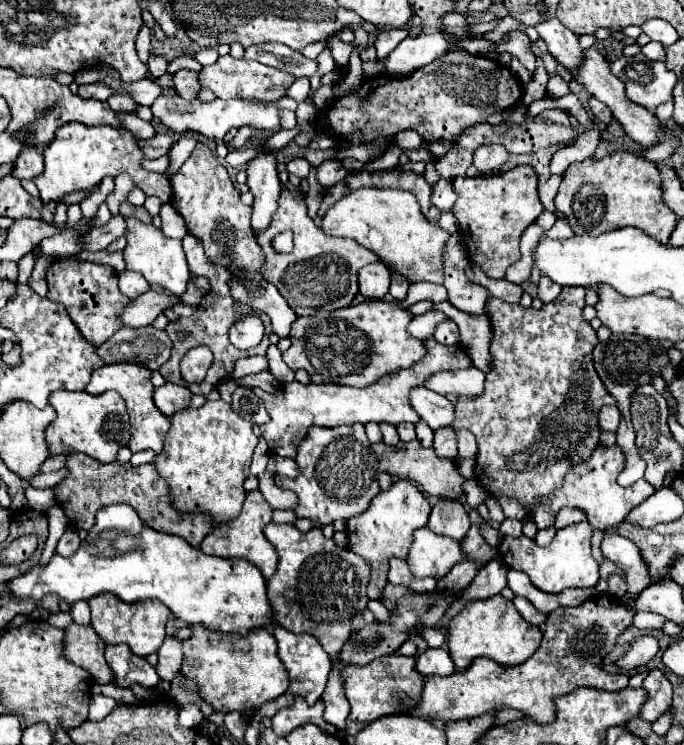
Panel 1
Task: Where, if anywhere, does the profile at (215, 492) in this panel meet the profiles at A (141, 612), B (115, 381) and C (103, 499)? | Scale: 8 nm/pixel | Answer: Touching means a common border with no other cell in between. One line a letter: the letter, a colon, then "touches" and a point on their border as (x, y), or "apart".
A: apart
B: touches (164, 436)
C: touches (172, 500)

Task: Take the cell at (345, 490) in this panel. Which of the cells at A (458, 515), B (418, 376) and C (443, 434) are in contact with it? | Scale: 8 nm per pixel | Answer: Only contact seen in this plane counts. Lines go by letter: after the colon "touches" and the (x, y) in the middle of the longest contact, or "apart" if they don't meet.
A: touches (449, 498)
B: touches (324, 427)
C: touches (440, 456)

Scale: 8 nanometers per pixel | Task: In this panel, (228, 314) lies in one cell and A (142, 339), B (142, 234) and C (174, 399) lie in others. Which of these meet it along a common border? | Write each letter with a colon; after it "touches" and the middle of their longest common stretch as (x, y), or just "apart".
A: touches (170, 352)
B: touches (186, 259)
C: touches (181, 384)

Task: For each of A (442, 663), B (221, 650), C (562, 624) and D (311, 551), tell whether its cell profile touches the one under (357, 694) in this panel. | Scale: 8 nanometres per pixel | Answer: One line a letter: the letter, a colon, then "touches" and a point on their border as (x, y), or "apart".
A: touches (417, 669)
B: apart
C: touches (407, 694)
D: touches (344, 691)

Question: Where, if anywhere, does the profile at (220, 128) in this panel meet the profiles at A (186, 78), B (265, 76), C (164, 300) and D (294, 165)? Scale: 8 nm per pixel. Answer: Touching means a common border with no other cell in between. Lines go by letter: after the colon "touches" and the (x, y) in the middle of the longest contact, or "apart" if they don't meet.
A: touches (185, 99)
B: touches (232, 98)
C: apart
D: apart

